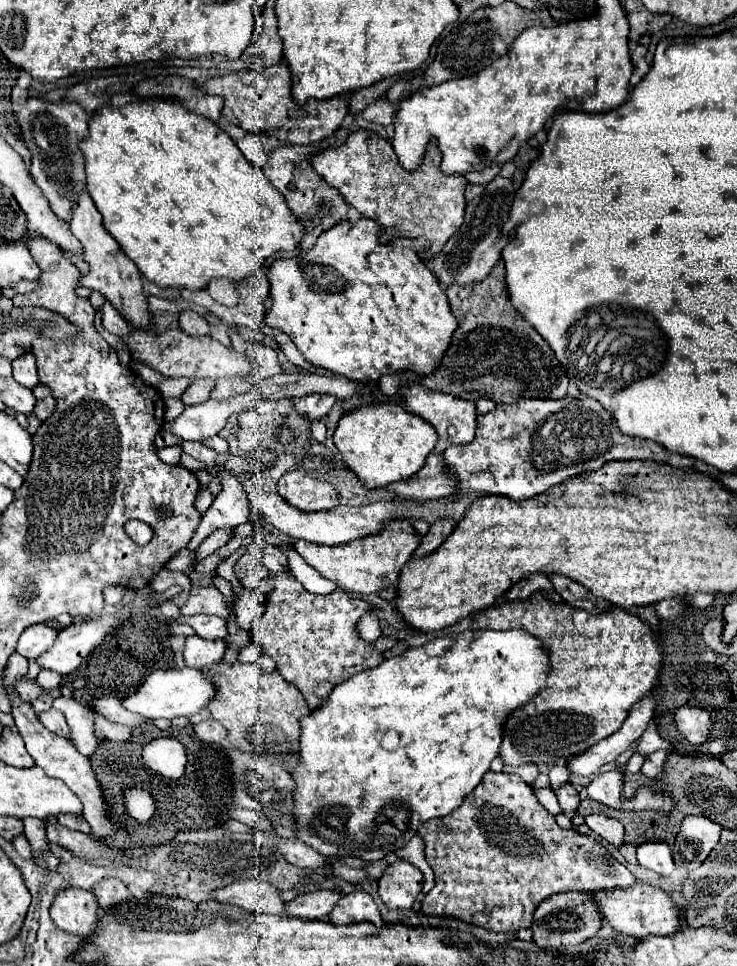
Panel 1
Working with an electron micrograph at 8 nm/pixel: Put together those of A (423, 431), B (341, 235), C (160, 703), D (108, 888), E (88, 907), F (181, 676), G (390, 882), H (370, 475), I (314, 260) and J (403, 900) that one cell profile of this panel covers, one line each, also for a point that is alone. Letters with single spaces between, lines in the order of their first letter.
A H
B I
C F
D
E
G J

